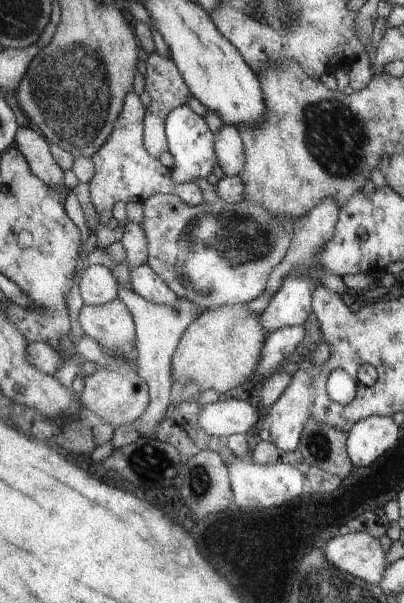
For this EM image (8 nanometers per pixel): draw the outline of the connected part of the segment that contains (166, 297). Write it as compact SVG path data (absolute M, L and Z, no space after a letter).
M147 263L131 268L130 287L150 303L176 307L177 293Z

